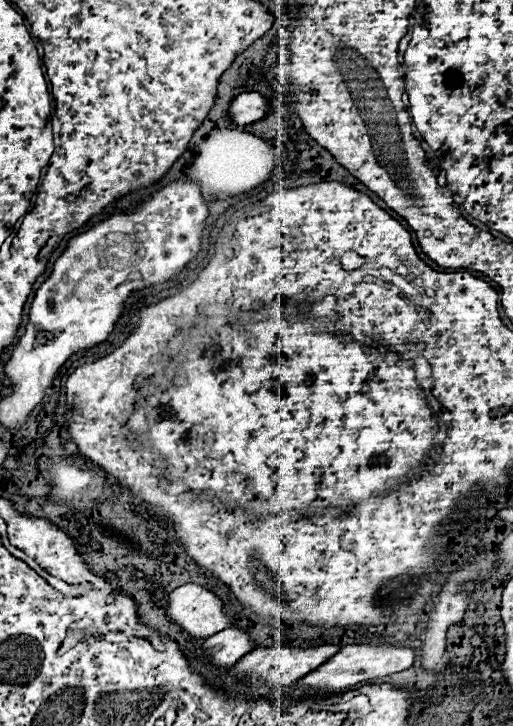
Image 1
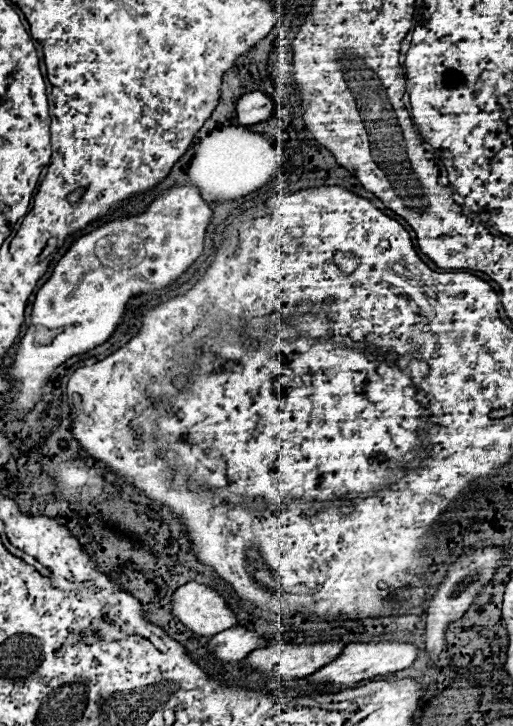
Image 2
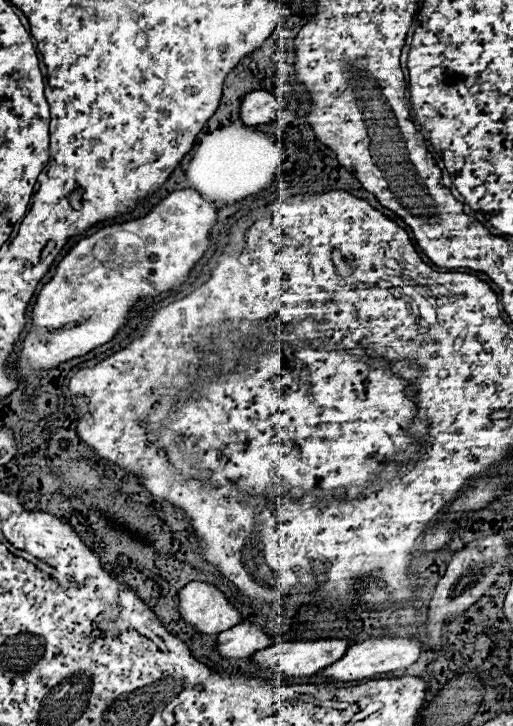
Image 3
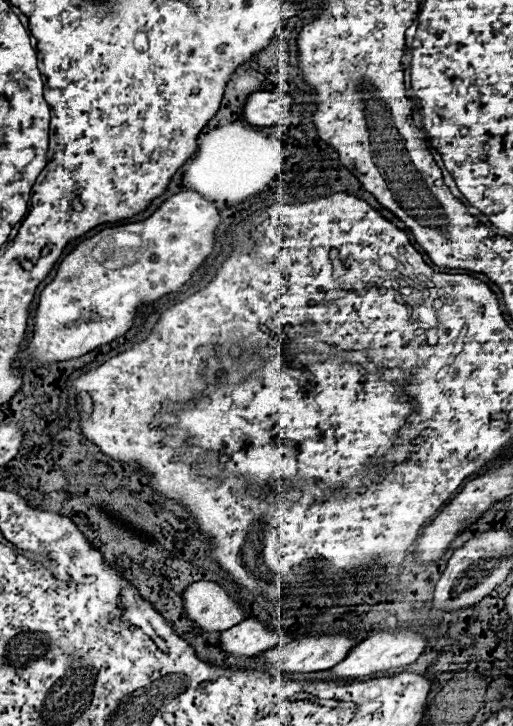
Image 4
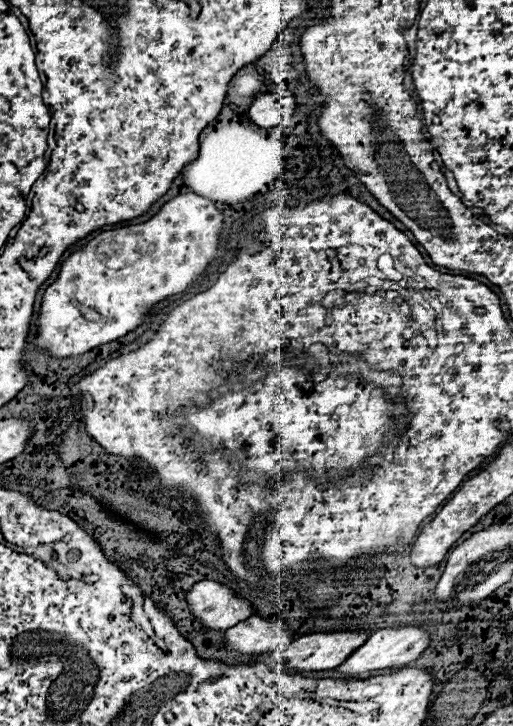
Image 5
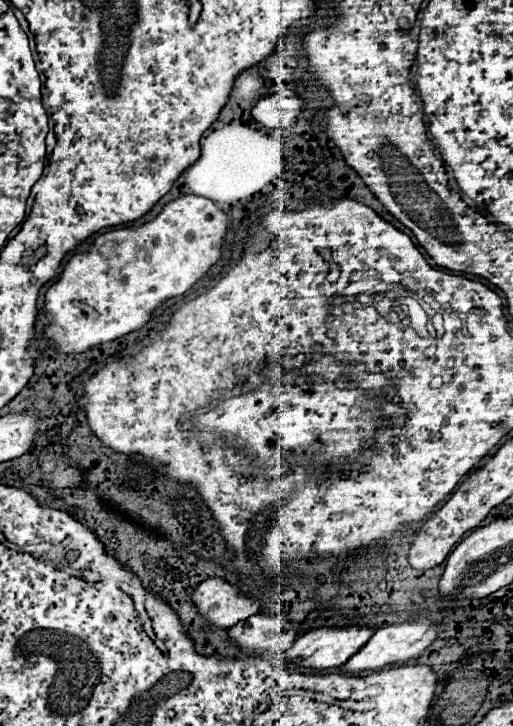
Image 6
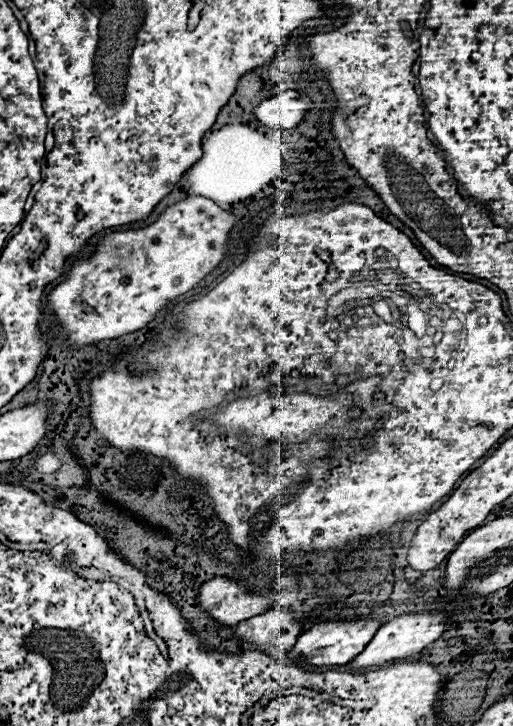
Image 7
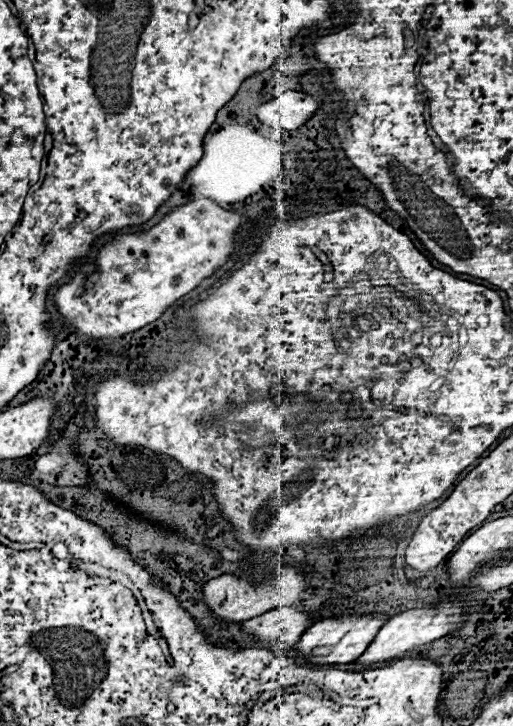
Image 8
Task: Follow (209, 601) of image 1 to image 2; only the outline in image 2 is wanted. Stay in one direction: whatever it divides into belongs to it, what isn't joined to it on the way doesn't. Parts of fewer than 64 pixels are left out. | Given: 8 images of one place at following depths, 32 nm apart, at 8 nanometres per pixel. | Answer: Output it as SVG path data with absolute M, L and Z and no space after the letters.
M198 582L176 588L172 614L198 636L214 636L236 624L236 616L226 608L222 596Z

